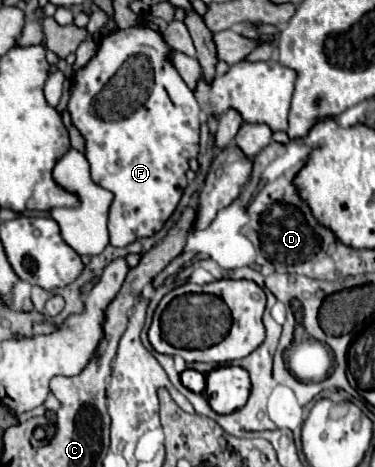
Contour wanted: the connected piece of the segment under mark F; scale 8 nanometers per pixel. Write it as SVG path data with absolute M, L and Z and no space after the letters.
M138 24L104 36L92 60L74 72L68 110L74 126L86 138L86 160L90 162L92 180L114 194L108 222L112 246L128 246L134 240L154 236L164 226L186 188L188 158L198 156L200 106L170 62L170 54L172 48L158 30Z

